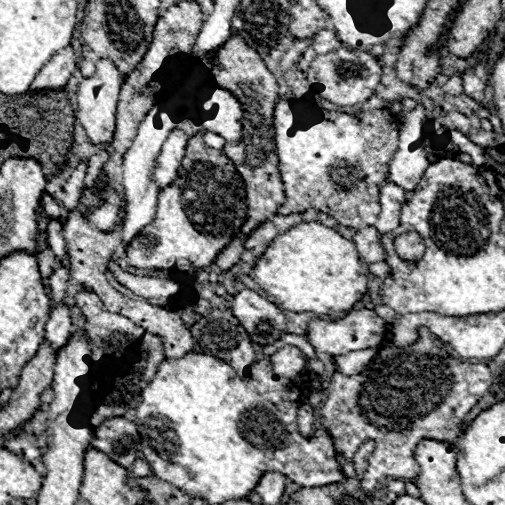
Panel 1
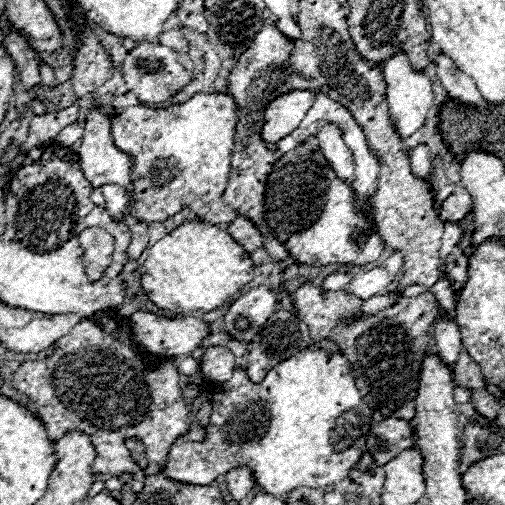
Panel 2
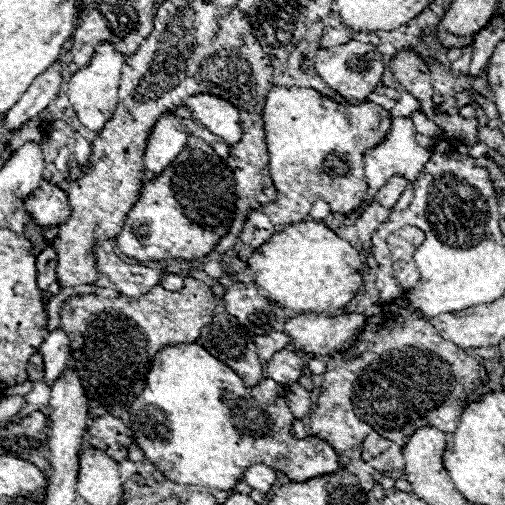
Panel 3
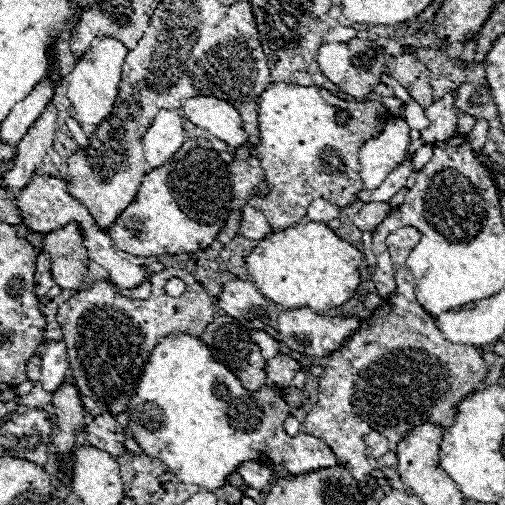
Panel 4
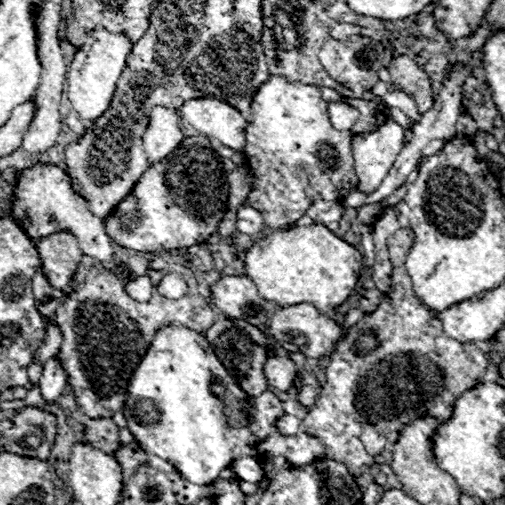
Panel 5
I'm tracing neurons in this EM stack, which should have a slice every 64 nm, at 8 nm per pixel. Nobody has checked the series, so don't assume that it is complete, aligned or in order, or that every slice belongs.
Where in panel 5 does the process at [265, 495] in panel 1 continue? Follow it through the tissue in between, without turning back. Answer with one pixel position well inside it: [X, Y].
[249, 470]

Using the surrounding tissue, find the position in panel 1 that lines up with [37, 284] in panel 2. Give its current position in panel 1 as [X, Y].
[467, 284]

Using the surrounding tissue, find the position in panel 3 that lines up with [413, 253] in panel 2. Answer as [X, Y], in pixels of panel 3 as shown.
[91, 253]

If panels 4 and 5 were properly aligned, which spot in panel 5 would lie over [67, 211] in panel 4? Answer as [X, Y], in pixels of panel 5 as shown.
[67, 211]

